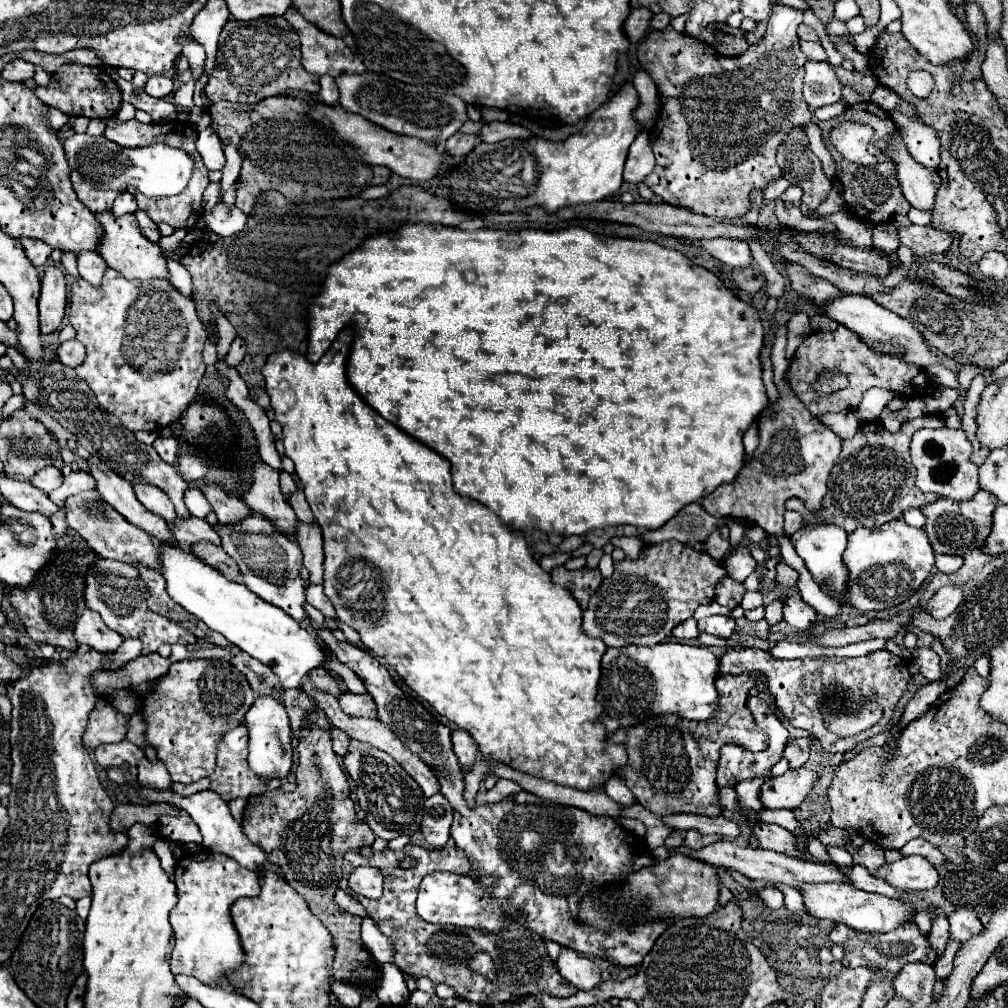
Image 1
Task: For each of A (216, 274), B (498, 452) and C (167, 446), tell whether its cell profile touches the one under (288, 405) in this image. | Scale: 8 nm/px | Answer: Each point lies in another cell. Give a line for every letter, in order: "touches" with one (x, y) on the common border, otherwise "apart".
A: touches (271, 355)
B: touches (403, 430)
C: apart

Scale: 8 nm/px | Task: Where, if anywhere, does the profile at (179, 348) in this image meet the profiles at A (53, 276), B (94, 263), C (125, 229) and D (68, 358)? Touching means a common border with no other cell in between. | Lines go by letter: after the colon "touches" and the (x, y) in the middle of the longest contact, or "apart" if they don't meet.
A: touches (68, 289)
B: touches (90, 282)
C: touches (135, 279)
D: touches (84, 354)

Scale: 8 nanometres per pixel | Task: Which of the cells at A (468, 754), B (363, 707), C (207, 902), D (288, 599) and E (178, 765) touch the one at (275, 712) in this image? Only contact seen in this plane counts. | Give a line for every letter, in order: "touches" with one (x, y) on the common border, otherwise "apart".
A: apart
B: apart
C: apart
D: apart
E: touches (248, 708)

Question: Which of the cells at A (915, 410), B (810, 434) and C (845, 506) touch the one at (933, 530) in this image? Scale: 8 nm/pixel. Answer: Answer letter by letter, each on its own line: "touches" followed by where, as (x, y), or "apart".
A: apart
B: apart
C: touches (930, 503)

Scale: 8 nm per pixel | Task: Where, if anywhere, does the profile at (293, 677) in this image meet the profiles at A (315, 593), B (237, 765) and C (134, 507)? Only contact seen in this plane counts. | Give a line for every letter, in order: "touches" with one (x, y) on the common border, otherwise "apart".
A: apart
B: apart
C: touches (167, 542)

